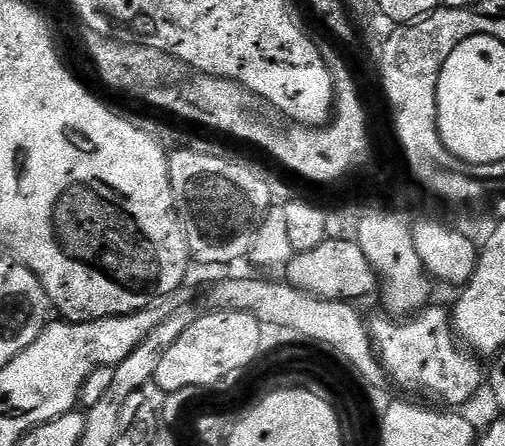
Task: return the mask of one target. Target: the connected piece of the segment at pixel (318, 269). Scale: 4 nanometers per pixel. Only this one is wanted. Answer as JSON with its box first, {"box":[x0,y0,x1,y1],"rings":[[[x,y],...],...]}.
{"box":[286,237,378,303],"rings":[[[347,237],[329,238],[318,248],[305,254],[296,254],[286,267],[287,281],[295,289],[320,298],[323,302],[355,303],[355,298],[364,298],[378,286],[376,273],[366,260],[362,248]]]}

